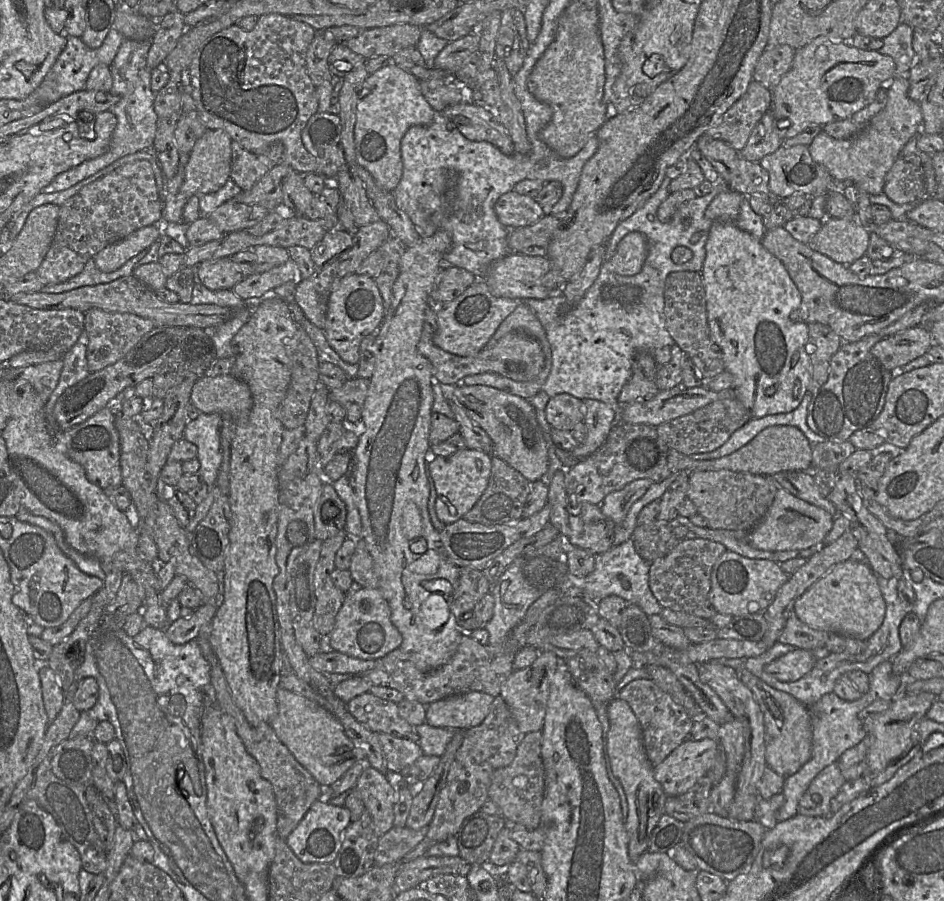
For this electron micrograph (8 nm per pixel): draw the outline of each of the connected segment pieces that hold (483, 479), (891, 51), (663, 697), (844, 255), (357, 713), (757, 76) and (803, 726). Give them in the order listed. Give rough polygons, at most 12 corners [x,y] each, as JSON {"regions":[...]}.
{"regions":[[[489,453],[429,457],[435,511],[452,524],[488,485]],[[901,22],[878,50],[894,60],[897,76],[918,59],[912,27]],[[652,680],[617,693],[637,717],[654,768],[685,740],[693,721]],[[826,217],[807,244],[849,266],[866,254],[870,232]],[[371,692],[346,706],[374,733],[407,738],[415,730],[396,703]],[[788,45],[766,47],[753,80],[771,91],[790,69]],[[745,669],[764,716],[767,766],[783,777],[811,757],[807,707]]]}

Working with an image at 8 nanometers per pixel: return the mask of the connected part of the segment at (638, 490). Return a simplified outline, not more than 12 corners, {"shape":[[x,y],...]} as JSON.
{"shape":[[638,479],[609,493],[599,504],[614,525],[652,483]]}

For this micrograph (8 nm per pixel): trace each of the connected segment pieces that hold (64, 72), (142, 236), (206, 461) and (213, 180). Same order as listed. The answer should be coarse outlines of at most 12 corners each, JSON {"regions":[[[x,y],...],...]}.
{"regions":[[[112,28],[91,49],[66,37],[65,49],[44,78],[50,103],[86,89],[91,70],[110,66],[124,39]],[[161,225],[142,227],[94,257],[113,272],[163,234]],[[218,413],[188,421],[183,439],[197,446],[198,475],[211,487],[222,463]],[[207,130],[189,154],[180,192],[218,191],[230,178],[232,139]]]}

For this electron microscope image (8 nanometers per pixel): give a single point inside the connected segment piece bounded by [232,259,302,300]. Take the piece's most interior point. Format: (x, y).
(258, 285)

